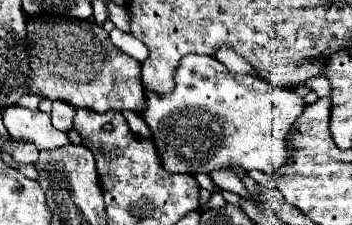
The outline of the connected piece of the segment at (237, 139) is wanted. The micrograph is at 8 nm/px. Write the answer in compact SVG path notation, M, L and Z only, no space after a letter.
M186 54L176 72L174 72L174 90L170 94L154 94L144 88L146 108L142 110L142 118L152 132L152 142L156 146L160 164L170 174L210 174L214 170L262 170L266 174L274 174L280 166L284 166L288 152L286 150L286 132L294 126L298 116L304 110L304 100L286 88L276 88L260 76L238 76L230 74L224 64L220 64L212 56Z

